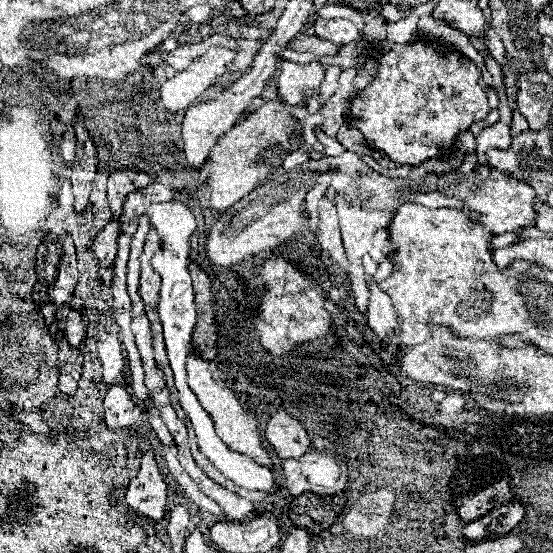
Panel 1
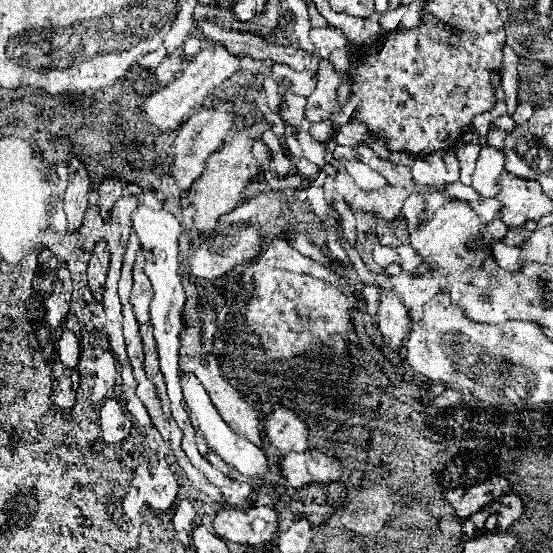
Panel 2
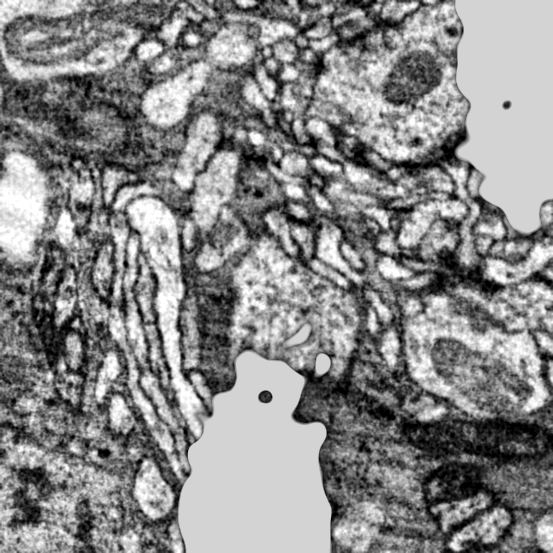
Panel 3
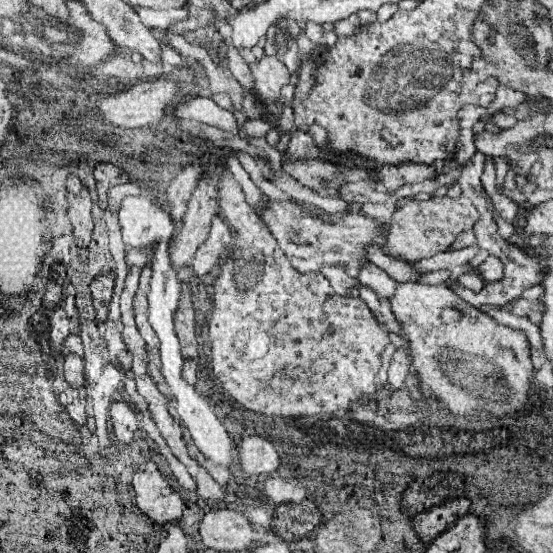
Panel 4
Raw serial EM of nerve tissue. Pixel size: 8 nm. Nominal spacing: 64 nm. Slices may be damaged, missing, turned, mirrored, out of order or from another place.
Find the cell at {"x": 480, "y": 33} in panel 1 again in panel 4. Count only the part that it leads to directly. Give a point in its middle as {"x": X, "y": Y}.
{"x": 392, "y": 94}

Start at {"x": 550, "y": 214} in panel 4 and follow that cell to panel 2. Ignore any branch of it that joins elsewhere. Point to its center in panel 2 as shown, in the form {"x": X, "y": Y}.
{"x": 523, "y": 201}

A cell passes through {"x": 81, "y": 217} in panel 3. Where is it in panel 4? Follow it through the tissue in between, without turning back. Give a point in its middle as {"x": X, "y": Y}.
{"x": 80, "y": 210}

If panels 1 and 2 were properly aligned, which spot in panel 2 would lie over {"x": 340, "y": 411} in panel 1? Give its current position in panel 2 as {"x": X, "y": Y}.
{"x": 346, "y": 401}

